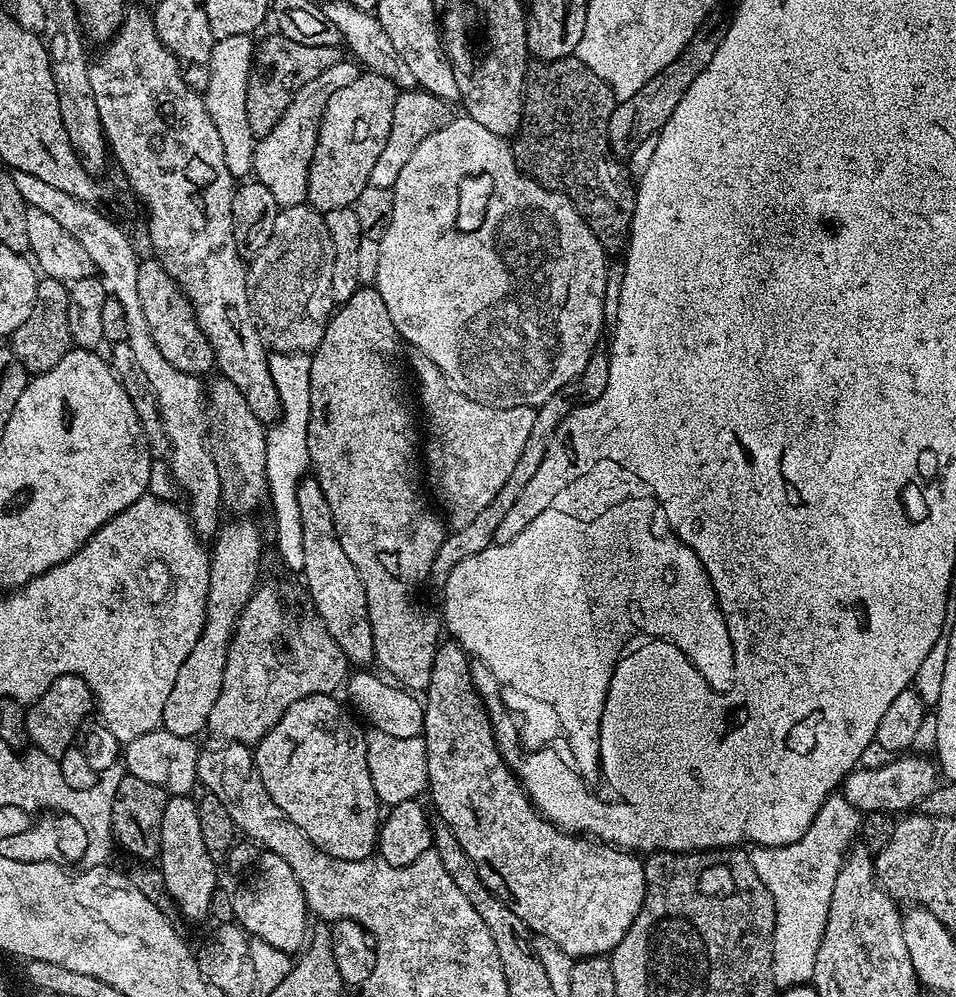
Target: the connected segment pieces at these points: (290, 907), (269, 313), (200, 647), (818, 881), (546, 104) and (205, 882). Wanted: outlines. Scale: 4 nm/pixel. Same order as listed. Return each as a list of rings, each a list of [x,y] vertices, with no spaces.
[[[261,851],[250,875],[240,888],[233,889],[231,893],[235,921],[257,941],[272,945],[280,952],[297,953],[305,945],[308,936],[308,911],[293,870],[278,854]]]
[[[307,203],[280,208],[274,218],[270,242],[250,261],[246,268],[248,277],[248,304],[260,338],[272,352],[311,353],[322,342],[324,331],[334,311],[330,294],[332,269],[332,243],[321,213]]]
[[[232,518],[217,531],[211,541],[212,550],[208,557],[208,595],[204,597],[204,627],[200,630],[200,637],[190,650],[190,654],[178,670],[178,676],[174,678],[174,686],[170,686],[170,694],[166,694],[166,706],[164,708],[162,728],[163,731],[179,736],[196,738],[196,735],[207,729],[210,710],[214,710],[214,702],[218,702],[218,690],[222,690],[222,678],[228,643],[232,640],[232,630],[236,626],[236,620],[240,617],[240,611],[251,598],[256,580],[256,563],[260,560],[260,528],[252,521],[252,518]]]
[[[833,794],[826,798],[814,822],[810,822],[806,834],[802,834],[798,842],[777,848],[756,846],[751,849],[754,870],[770,894],[776,911],[776,925],[772,931],[773,969],[810,970],[814,966],[814,958],[818,958],[818,946],[826,930],[826,914],[830,914],[834,881],[838,879],[838,870],[850,845],[857,839],[861,817],[844,795]]]
[[[575,58],[533,65],[524,77],[520,127],[510,144],[516,167],[543,188],[568,192],[600,237],[608,244],[616,244],[628,220],[628,208],[624,208],[624,192],[616,188],[616,180],[608,180],[608,165],[613,161],[604,164],[610,158],[608,119],[614,107],[612,91],[598,74]]]
[[[169,795],[166,806],[162,810],[160,823],[160,847],[158,849],[158,865],[160,876],[164,879],[164,888],[176,908],[188,920],[200,920],[208,916],[211,898],[218,888],[216,882],[217,861],[206,850],[206,842],[202,842],[202,828],[198,826],[198,810],[196,800],[191,795]]]

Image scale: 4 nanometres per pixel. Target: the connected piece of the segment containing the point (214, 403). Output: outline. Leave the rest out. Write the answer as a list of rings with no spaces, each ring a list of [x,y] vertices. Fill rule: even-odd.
[[[216,378],[206,388],[206,439],[210,458],[220,479],[220,498],[225,509],[232,514],[252,514],[260,503],[269,499],[268,445],[266,428],[250,410],[246,398],[234,382]]]

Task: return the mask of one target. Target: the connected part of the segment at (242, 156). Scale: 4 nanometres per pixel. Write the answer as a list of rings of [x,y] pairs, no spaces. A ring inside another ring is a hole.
[[[231,36],[216,40],[210,54],[210,80],[202,93],[204,105],[222,138],[222,154],[233,178],[249,175],[254,162],[257,137],[246,122],[246,86],[252,73],[254,40],[252,36]]]

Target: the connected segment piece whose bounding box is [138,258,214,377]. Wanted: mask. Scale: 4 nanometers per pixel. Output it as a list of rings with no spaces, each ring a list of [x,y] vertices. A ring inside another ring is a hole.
[[[141,259],[138,266],[138,302],[142,304],[146,326],[150,326],[150,338],[154,338],[154,346],[162,350],[162,358],[166,358],[170,366],[203,377],[204,372],[213,371],[214,357],[210,342],[198,326],[192,303],[156,259],[147,259]]]

